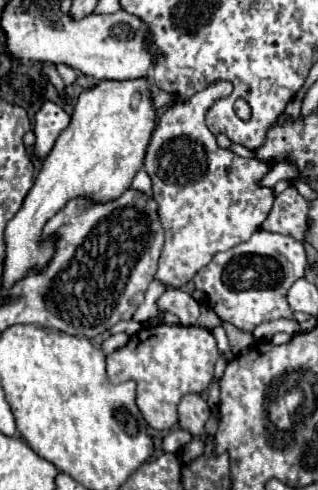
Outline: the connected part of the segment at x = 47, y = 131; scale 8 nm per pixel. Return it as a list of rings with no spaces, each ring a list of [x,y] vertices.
[[[45,100],[41,104],[39,112],[35,114],[35,128],[33,128],[33,132],[37,136],[37,142],[35,142],[37,158],[45,158],[51,152],[59,134],[67,128],[69,118],[71,116],[65,112],[63,106],[49,102],[49,100]]]

